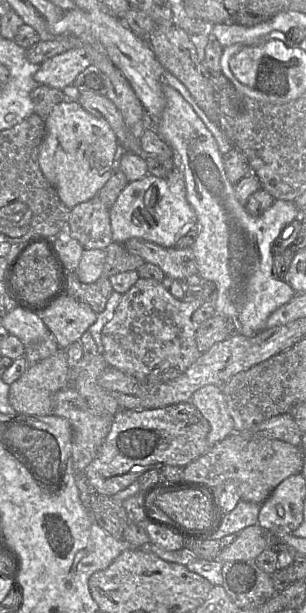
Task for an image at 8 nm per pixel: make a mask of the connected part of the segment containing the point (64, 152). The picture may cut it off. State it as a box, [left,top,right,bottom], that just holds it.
[38,100,118,209]

